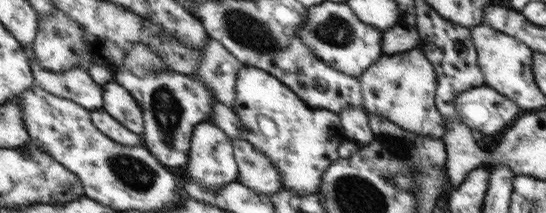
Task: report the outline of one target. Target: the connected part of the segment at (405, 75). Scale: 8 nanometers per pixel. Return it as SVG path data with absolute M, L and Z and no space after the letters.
M418 46L393 55L384 54L370 69L362 73L359 78L364 94L364 110L367 110L370 116L382 115L384 118L401 126L405 131L410 131L417 135L430 135L439 139L443 137L445 121L440 111L436 108L435 103L435 92L438 85L437 74L432 63L426 58L426 55Z

